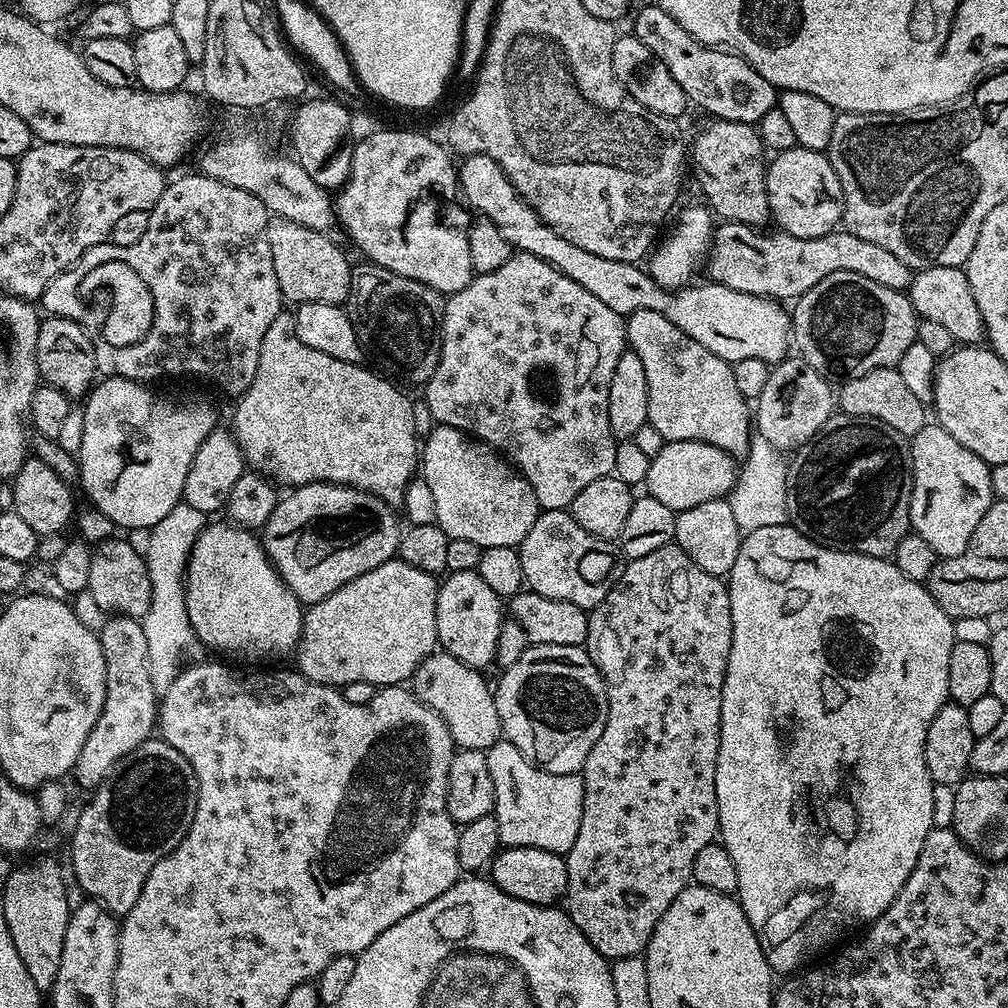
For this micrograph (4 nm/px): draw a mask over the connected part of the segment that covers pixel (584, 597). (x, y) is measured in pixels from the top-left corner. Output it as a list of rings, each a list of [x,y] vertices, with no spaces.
[[[562,508],[541,511],[518,551],[525,585],[551,600],[574,602],[574,606],[591,610],[620,581],[622,556],[617,545],[582,530],[571,511]]]

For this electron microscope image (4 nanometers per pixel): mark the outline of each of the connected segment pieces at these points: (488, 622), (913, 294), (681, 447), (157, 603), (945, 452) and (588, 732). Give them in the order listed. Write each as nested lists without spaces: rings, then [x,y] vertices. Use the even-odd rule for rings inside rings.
[[[479,571],[448,572],[439,581],[436,589],[436,639],[439,647],[454,658],[458,658],[458,662],[466,662],[466,666],[487,669],[487,664],[491,665],[495,661],[498,630],[504,625],[506,619],[505,609],[503,612],[500,604],[502,604],[502,597],[494,594],[494,590],[490,590],[490,586],[482,582]]]
[[[934,266],[919,269],[913,275],[906,295],[920,320],[942,322],[943,328],[961,345],[976,346],[985,339],[984,323],[978,314],[978,302],[974,302],[974,294],[970,294],[970,282],[964,268]]]
[[[670,440],[652,457],[643,487],[647,495],[658,498],[658,502],[670,506],[670,510],[677,513],[690,510],[690,506],[698,506],[701,502],[725,499],[737,477],[737,461],[718,446],[697,440]]]
[[[181,502],[174,506],[174,510],[170,510],[170,514],[166,514],[166,518],[162,518],[162,522],[155,524],[150,532],[150,550],[146,559],[152,593],[149,609],[142,617],[142,623],[150,650],[150,674],[157,690],[170,686],[170,682],[180,673],[185,663],[184,655],[187,654],[188,647],[197,643],[196,632],[190,624],[190,614],[186,606],[184,577],[192,547],[205,526],[205,512],[194,510],[194,506]]]
[[[939,422],[925,423],[916,436],[911,437],[912,449],[912,493],[910,494],[910,528],[916,532],[926,543],[930,550],[936,552],[937,557],[951,558],[961,556],[968,548],[970,538],[982,522],[986,510],[990,510],[994,499],[992,494],[992,470],[990,465],[974,450],[966,450],[962,442],[946,434],[946,430]]]
[[[534,644],[528,647],[526,654],[522,654],[522,658],[518,658],[518,662],[514,662],[514,666],[503,669],[499,675],[500,681],[494,684],[494,695],[503,739],[518,746],[525,758],[539,768],[554,774],[579,773],[586,762],[586,754],[590,754],[590,750],[594,750],[594,742],[602,738],[608,717],[608,691],[602,674],[587,651],[579,644]]]

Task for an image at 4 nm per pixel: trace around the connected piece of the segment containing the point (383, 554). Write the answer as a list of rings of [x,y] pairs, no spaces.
[[[326,482],[302,484],[289,492],[292,492],[289,496],[281,495],[277,499],[274,514],[270,514],[264,523],[262,543],[264,553],[276,567],[277,574],[283,578],[284,585],[300,599],[301,605],[322,602],[322,598],[334,594],[334,590],[346,586],[346,582],[354,582],[354,578],[382,566],[399,553],[402,520],[397,509],[382,498],[364,492],[361,488]]]

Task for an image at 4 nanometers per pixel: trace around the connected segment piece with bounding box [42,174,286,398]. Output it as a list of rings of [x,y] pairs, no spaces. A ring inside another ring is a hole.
[[[203,174],[195,175],[180,176],[173,184],[172,181],[165,183],[162,198],[158,198],[156,205],[149,211],[146,234],[134,246],[118,246],[105,242],[86,250],[78,263],[48,283],[42,297],[42,305],[44,304],[45,313],[70,320],[74,304],[72,321],[81,328],[86,327],[82,300],[78,300],[78,294],[72,298],[72,292],[80,278],[88,272],[88,266],[94,266],[108,258],[116,258],[122,266],[136,268],[146,278],[156,296],[176,298],[180,320],[176,326],[178,330],[174,330],[176,338],[168,346],[168,358],[148,358],[144,360],[144,364],[130,364],[126,354],[110,348],[100,348],[100,353],[96,356],[97,369],[105,377],[121,376],[127,380],[141,382],[153,382],[152,380],[160,380],[163,376],[197,376],[200,380],[209,380],[214,387],[221,388],[226,395],[232,396],[231,398],[239,398],[250,386],[250,382],[254,382],[254,374],[258,374],[262,338],[266,338],[270,322],[278,318],[286,304],[284,295],[280,293],[278,278],[274,275],[274,258],[270,258],[270,213],[261,200],[254,198],[254,194]]]

